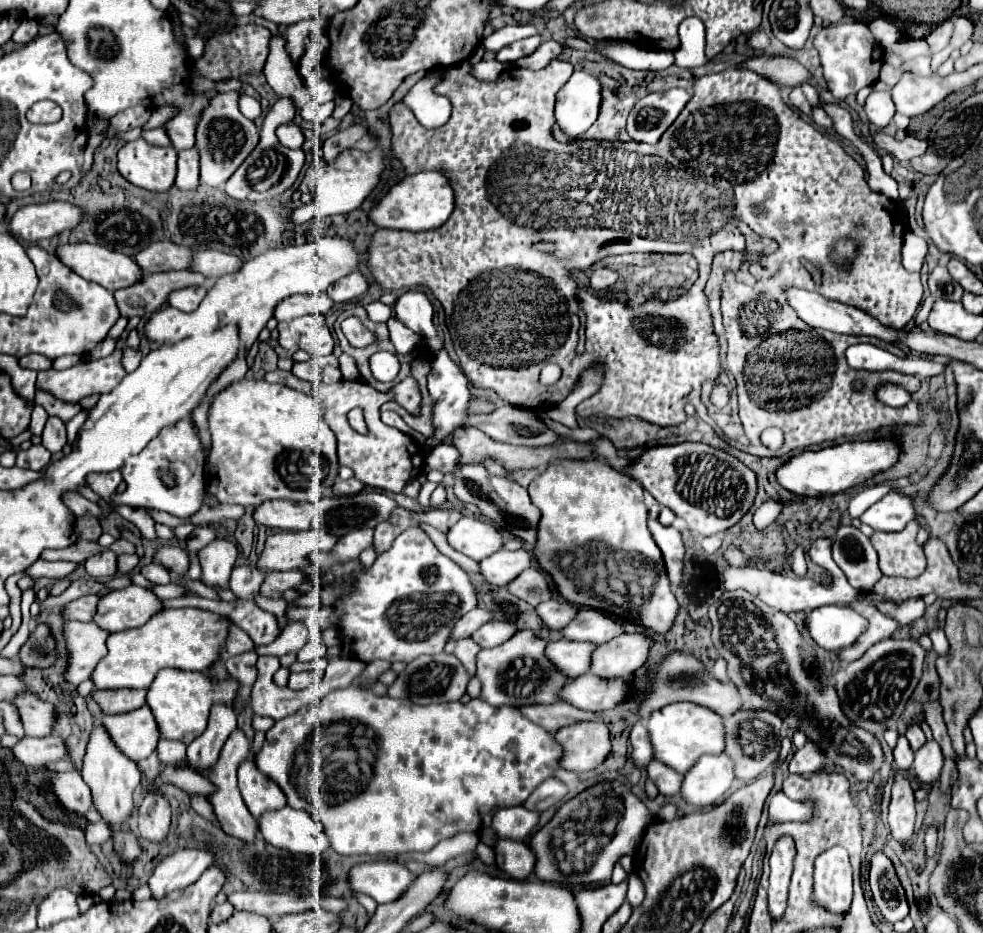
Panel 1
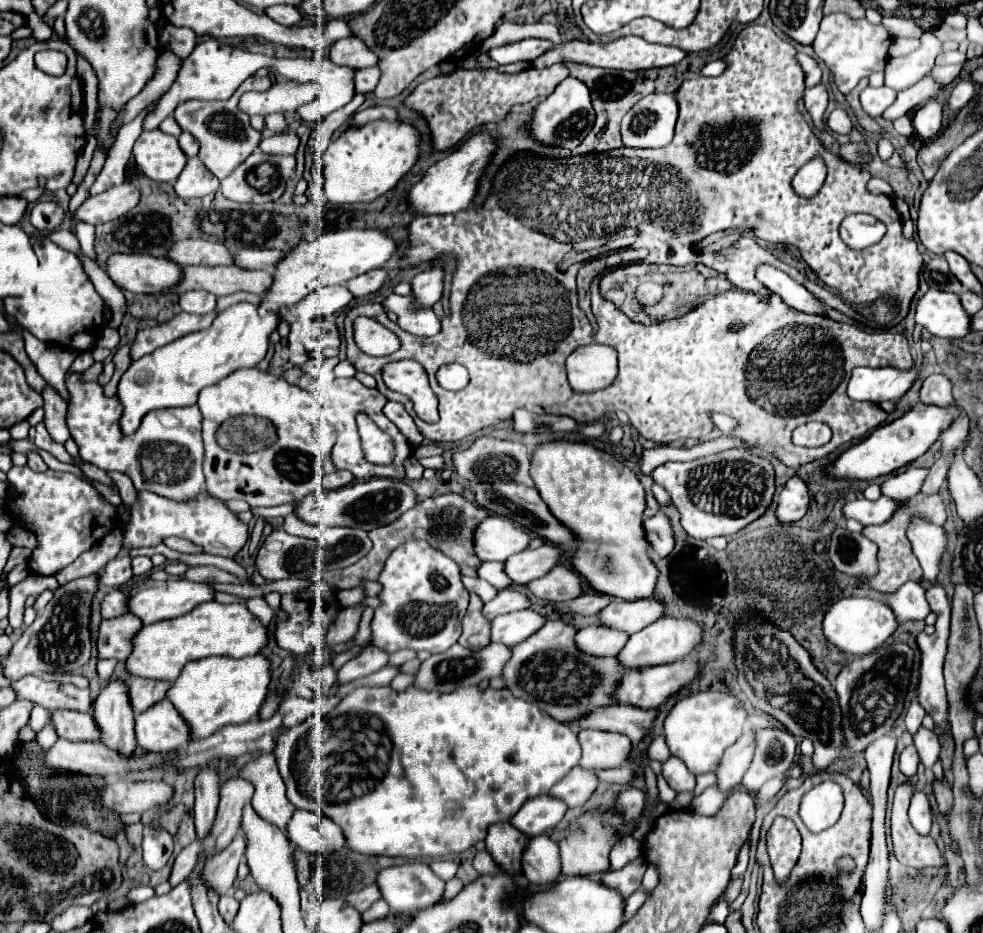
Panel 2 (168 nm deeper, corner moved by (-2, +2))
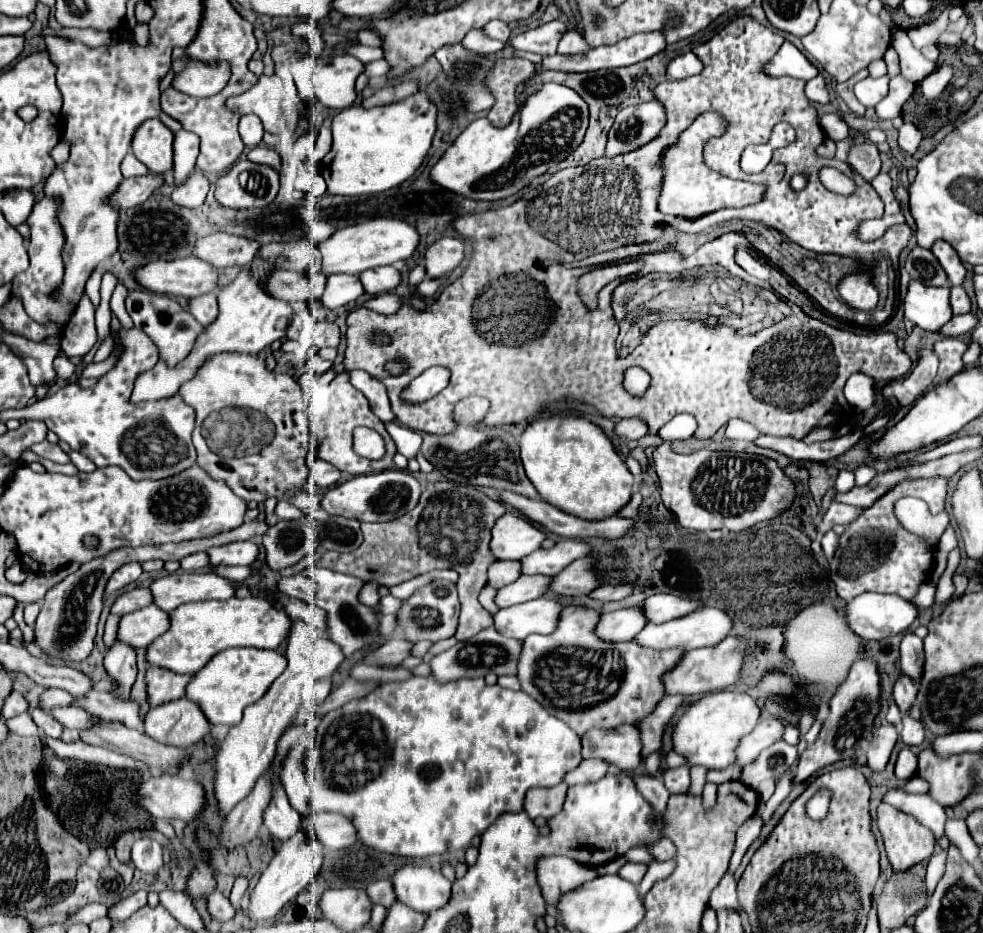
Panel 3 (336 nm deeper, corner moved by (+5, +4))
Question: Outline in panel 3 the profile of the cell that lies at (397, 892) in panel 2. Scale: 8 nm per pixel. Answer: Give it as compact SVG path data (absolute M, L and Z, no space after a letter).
M403 866L393 876L393 888L399 902L425 914L443 908L451 898L451 882L429 866Z

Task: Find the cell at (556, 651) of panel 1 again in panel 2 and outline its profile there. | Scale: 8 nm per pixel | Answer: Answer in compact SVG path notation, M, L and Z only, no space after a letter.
M588 626L578 630L574 636L576 648L590 656L616 656L624 646L624 640L628 640L628 634L608 630L604 626Z

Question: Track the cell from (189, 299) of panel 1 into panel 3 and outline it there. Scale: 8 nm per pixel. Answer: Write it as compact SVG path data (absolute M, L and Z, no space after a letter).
M205 294L205 296L191 298L189 312L197 318L197 322L201 322L203 326L209 326L217 318L217 296Z

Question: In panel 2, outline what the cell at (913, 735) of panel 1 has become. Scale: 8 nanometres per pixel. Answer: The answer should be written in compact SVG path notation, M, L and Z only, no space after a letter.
M914 700L914 702L912 702L912 706L910 706L910 708L908 708L908 712L906 712L906 728L908 728L908 732L910 732L910 734L914 734L914 732L922 726L924 716L926 716L924 708Z

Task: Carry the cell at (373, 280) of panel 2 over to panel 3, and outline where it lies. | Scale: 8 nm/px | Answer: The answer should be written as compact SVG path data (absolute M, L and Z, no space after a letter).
M381 266L377 270L365 270L365 274L361 274L361 282L365 292L375 296L395 290L401 284L401 272L395 266Z

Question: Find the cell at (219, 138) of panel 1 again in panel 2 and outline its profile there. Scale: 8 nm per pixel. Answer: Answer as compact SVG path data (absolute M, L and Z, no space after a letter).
M248 78L244 80L244 84L240 84L240 88L226 100L226 102L202 102L202 100L188 100L184 104L178 104L178 108L174 110L176 122L182 126L182 130L188 130L198 142L200 142L200 160L204 162L204 166L218 178L226 178L236 166L240 166L260 144L262 134L258 130L254 130L250 126L250 118L248 114L244 114L238 108L240 96L244 92L256 90L256 92L264 92L272 86L270 78Z

